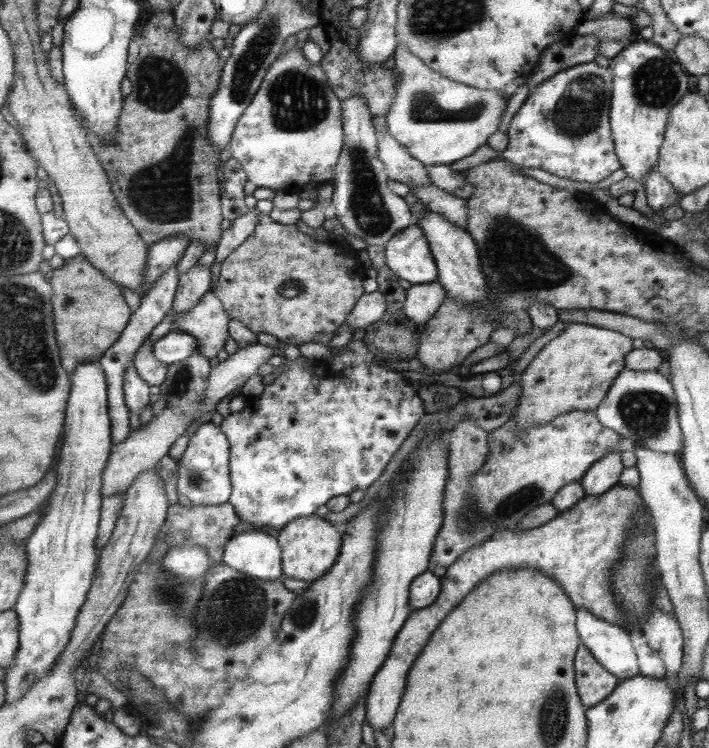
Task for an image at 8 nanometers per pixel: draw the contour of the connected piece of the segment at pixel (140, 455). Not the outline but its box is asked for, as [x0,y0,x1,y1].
[99,407,193,496]

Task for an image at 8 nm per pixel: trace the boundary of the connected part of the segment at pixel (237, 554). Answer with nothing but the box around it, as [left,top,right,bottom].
[222,531,281,580]

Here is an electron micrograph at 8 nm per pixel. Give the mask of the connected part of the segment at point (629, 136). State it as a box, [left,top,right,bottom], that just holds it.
[607,40,687,183]

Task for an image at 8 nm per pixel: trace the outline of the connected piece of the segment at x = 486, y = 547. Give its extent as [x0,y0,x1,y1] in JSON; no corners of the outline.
[365,484,643,732]

